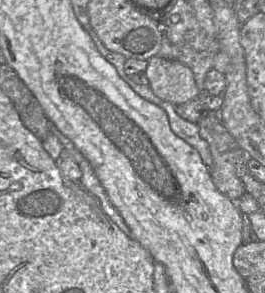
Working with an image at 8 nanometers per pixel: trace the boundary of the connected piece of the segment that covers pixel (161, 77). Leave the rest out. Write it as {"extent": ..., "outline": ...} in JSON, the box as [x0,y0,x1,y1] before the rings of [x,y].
{"extent":[145,56,199,105],"outline":[[[153,56],[145,74],[153,93],[164,101],[177,105],[199,97],[192,70],[178,60]]]}

